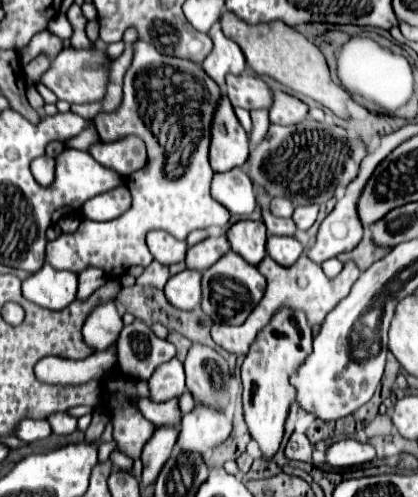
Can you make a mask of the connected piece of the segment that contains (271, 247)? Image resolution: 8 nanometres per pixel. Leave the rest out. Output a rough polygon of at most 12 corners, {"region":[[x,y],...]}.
{"region":[[270,237],[268,255],[294,265],[304,245],[296,237]]}

